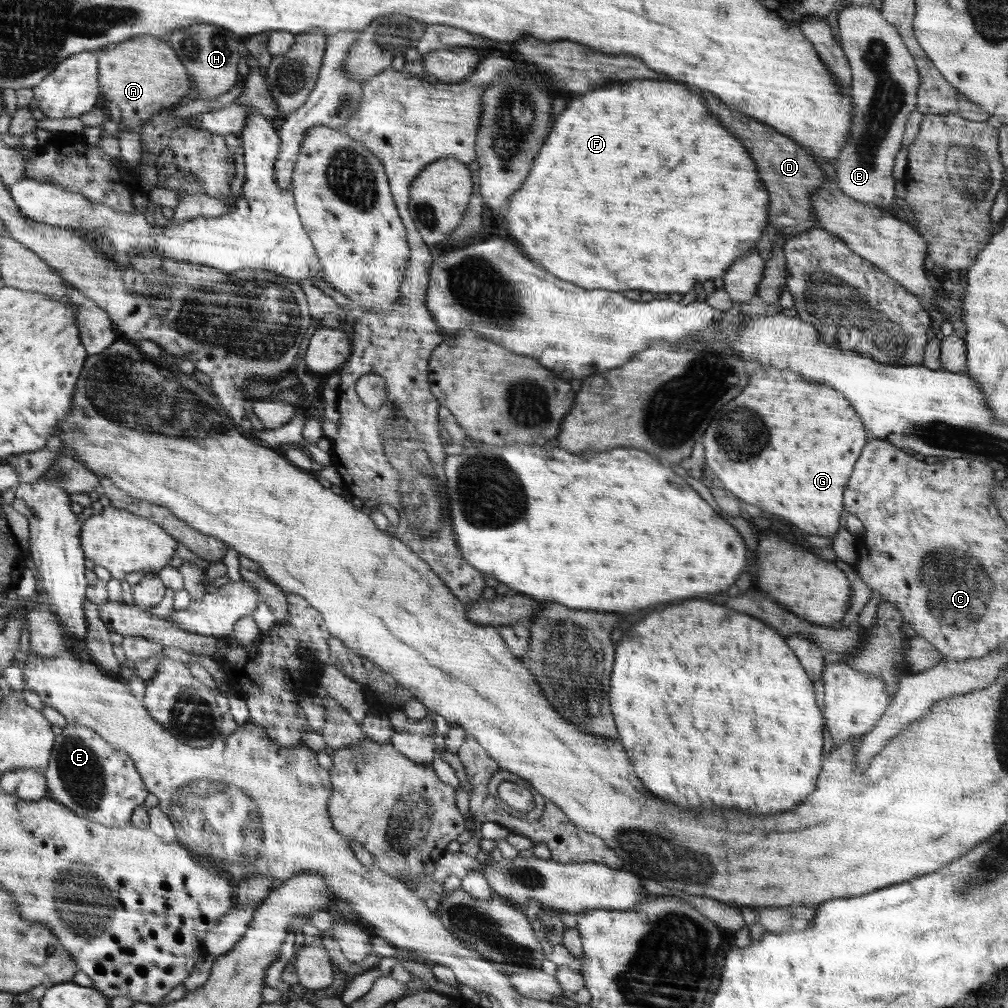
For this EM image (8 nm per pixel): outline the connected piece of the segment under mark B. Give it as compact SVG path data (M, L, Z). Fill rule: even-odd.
M871 4L868 6L848 5L842 9L839 12L838 30L841 48L851 68L850 102L853 116L851 116L849 135L834 164L838 176L836 185L851 199L866 204L872 203L886 211L897 212L893 203L896 198L894 187L896 183L892 176L892 168L894 168L894 158L902 146L902 135L906 128L907 117L912 110L917 108L917 93L921 83L919 72L902 37L898 35L892 24L884 20L881 11Z

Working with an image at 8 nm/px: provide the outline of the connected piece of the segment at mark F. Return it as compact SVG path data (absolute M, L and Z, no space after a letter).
M628 80L610 88L600 88L588 92L568 104L568 108L558 116L550 136L544 142L544 150L534 158L532 172L522 188L511 196L512 204L504 214L504 228L510 238L516 236L516 246L536 264L544 266L554 276L578 284L587 289L604 289L622 292L623 290L646 290L646 292L678 292L686 294L690 289L710 279L723 276L727 268L756 249L756 240L764 234L768 225L769 194L758 180L755 162L742 146L706 108L707 104L700 94L688 90L682 84L670 80Z

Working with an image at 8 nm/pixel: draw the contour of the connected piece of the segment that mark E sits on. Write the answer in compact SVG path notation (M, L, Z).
M78 724L67 725L57 736L45 779L47 790L56 801L73 809L78 816L88 817L110 828L129 824L134 810L149 795L130 755L115 749L92 728Z

